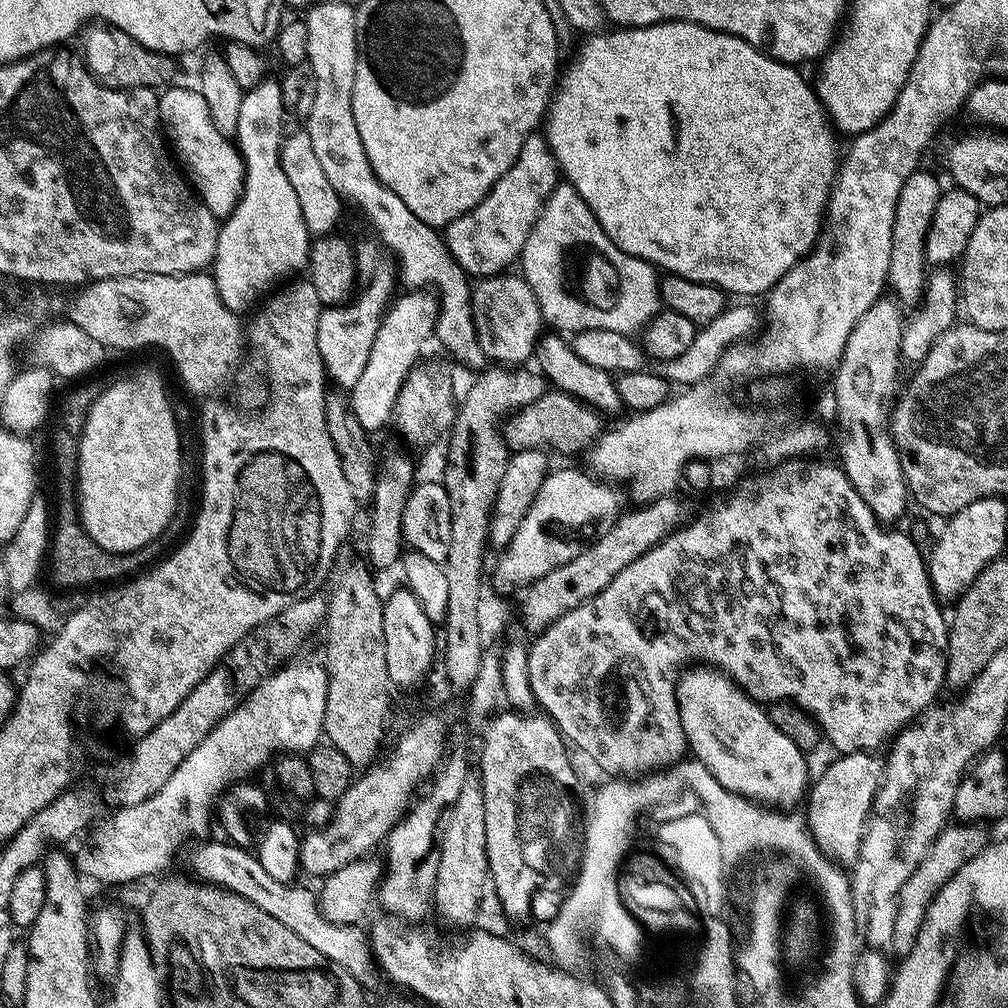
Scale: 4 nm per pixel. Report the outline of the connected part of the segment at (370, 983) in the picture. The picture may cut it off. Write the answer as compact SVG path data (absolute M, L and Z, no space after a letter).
M223 839L211 840L197 843L197 848L192 852L191 875L195 879L230 889L247 901L254 902L260 910L265 910L266 914L293 930L294 934L309 943L316 952L342 966L362 987L369 990L375 986L378 965L372 953L369 933L365 929L363 931L361 925L336 924L328 920L319 908L319 897L314 890L312 892L298 886L299 884L286 884L270 878L259 855L252 853L251 856L248 848L239 848L237 844L225 842Z

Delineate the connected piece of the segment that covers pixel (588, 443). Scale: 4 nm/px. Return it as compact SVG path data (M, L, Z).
M559 390L545 391L542 398L530 402L524 408L519 408L503 421L502 431L504 440L512 452L534 450L535 448L547 449L552 444L551 451L580 452L592 447L602 431L601 413L595 408L589 408L576 396Z

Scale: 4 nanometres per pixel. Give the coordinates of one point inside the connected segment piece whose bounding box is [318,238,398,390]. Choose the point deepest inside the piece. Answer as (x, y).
(345, 334)

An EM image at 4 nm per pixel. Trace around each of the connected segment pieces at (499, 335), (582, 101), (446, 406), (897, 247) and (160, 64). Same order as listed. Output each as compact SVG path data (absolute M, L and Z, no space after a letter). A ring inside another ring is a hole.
M497 274L483 277L472 290L472 318L476 322L476 337L485 357L500 366L520 366L531 361L536 351L536 345L545 331L544 315L538 306L538 298L534 298L534 290L525 282L523 275Z
M666 20L663 24L651 24L645 28L621 28L617 27L616 32L608 32L609 30L601 30L595 34L589 35L580 44L580 49L576 52L576 57L568 64L568 69L561 71L558 76L558 83L552 93L552 98L546 113L546 119L542 124L542 135L547 140L550 150L556 159L556 166L559 175L563 177L567 183L574 186L574 190L578 190L578 194L582 194L582 202L586 202L586 206L590 206L590 210L594 214L594 218L598 218L598 222L602 226L602 230L606 230L606 234L610 238L610 242L614 242L614 246L618 246L626 254L636 256L639 260L645 260L647 264L655 266L657 269L663 270L665 273L673 276L681 276L682 278L690 278L697 280L703 284L713 284L724 289L725 293L733 294L737 292L737 297L752 298L748 296L756 296L766 294L776 283L786 274L786 270L793 268L797 262L804 259L816 245L816 237L820 235L820 229L824 223L824 214L828 206L828 195L832 193L832 184L836 181L838 165L842 159L842 148L836 145L838 139L837 133L834 131L832 121L828 119L828 113L825 112L823 104L816 96L815 87L811 83L808 84L799 76L797 69L790 64L783 64L781 60L776 60L773 56L766 55L765 52L759 52L754 46L750 46L742 38L731 36L725 32L715 32L709 28L704 28L701 24L691 24L685 20Z
M432 360L421 362L412 369L398 394L394 428L397 428L406 439L418 447L424 448L436 439L443 437L452 427L456 418L458 396L452 393L452 372L444 364Z
M917 170L906 178L902 190L898 194L898 206L894 214L894 234L892 235L892 249L890 250L890 266L888 267L887 287L892 288L891 295L901 305L919 305L926 287L926 261L924 246L930 222L934 218L934 210L938 206L942 195L942 187L925 170Z
M103 22L89 23L79 33L79 40L81 48L79 51L82 53L84 65L88 67L89 74L102 86L107 88L151 88L153 90L163 90L177 83L176 75L179 74L180 68L176 65L177 57L175 55L150 50L146 46L142 46L134 38L130 38L130 34L113 28L110 24Z

